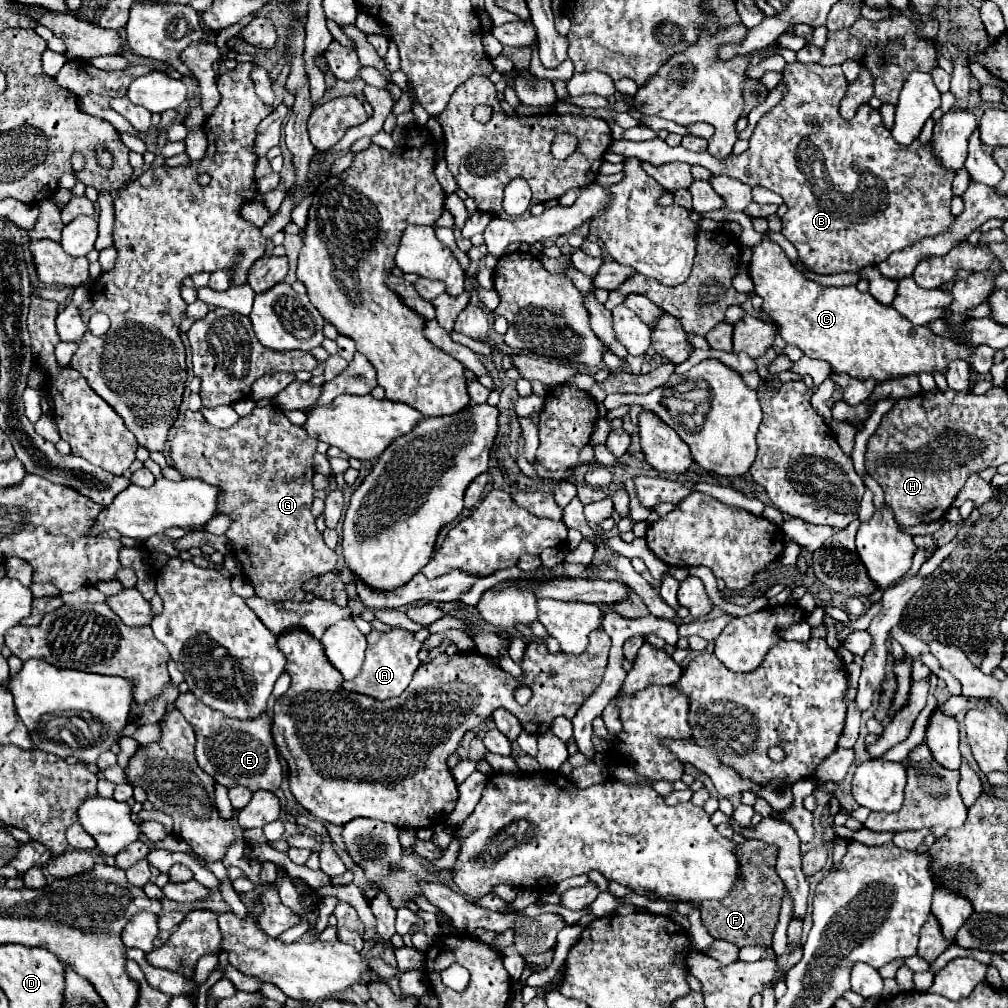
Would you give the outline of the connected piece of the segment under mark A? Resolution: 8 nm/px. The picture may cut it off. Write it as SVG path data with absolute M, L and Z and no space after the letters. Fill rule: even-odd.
M374 629L366 639L368 639L368 649L366 649L366 661L362 665L362 671L352 681L344 681L342 683L344 689L374 697L378 701L398 697L408 687L416 667L420 665L418 651L422 643L414 639L412 631L404 631L404 629L392 629L388 633Z

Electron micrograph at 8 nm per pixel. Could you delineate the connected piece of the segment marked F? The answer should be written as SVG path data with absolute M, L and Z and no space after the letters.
M750 839L738 845L738 857L742 865L742 879L734 885L732 893L724 901L704 901L700 907L702 923L714 939L730 941L736 947L744 945L772 945L772 931L778 923L778 911L782 901L782 879L774 873L774 853L758 851L758 839Z

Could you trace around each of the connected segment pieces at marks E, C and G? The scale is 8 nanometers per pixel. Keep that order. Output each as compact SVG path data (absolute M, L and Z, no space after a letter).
M190 691L180 693L174 707L192 725L192 729L196 733L198 765L202 767L202 771L212 775L216 783L222 783L226 787L244 785L250 791L266 789L266 791L274 793L280 789L284 773L282 773L280 757L274 747L274 739L270 735L270 719L266 713L254 721L228 719L222 713L200 703Z
M762 239L760 245L752 249L752 263L750 263L750 275L754 281L754 291L764 299L762 309L768 313L768 317L780 327L780 335L786 343L796 345L808 355L810 359L822 359L830 365L834 375L846 373L856 379L874 379L876 383L896 379L896 377L908 377L908 375L920 375L920 373L946 373L948 365L956 359L972 361L980 373L988 373L994 359L994 349L988 349L988 345L976 347L976 351L970 351L966 347L956 345L950 339L936 337L930 327L916 327L906 317L896 313L890 305L880 305L870 293L860 293L854 285L850 287L822 287L814 281L808 281L802 273L796 271L796 267L790 263L786 253L772 243L770 239Z
M274 405L256 407L234 427L224 431L208 425L200 411L188 409L176 421L176 435L170 445L174 467L182 471L184 477L198 477L222 489L218 513L228 513L234 517L230 529L226 531L228 539L232 541L232 553L242 563L242 571L256 589L256 595L268 601L302 601L306 595L302 585L316 575L334 571L336 567L338 555L324 543L312 515L312 455L317 445L318 437L310 437L300 425L290 423L284 411Z

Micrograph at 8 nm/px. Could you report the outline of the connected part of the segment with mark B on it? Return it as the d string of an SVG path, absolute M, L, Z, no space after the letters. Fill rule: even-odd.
M796 61L794 65L784 67L782 81L788 85L788 93L778 107L758 121L758 131L752 131L748 151L742 155L716 159L708 151L692 153L682 145L668 147L662 139L642 143L614 141L610 151L624 157L638 157L652 165L664 165L672 161L702 165L712 173L728 175L750 187L760 185L782 195L784 203L788 205L788 213L782 217L782 235L798 249L800 261L816 273L856 273L866 265L882 263L894 251L902 251L924 237L940 235L950 229L952 221L956 221L956 217L950 213L950 201L954 197L952 181L956 175L944 169L942 161L932 149L932 141L924 145L918 139L908 147L900 145L892 137L890 129L886 129L882 123L880 111L872 109L870 105L862 105L852 119L840 117L838 109L844 93L848 91L848 81L838 65L822 67L818 63L802 65Z

